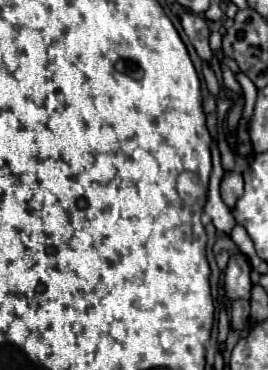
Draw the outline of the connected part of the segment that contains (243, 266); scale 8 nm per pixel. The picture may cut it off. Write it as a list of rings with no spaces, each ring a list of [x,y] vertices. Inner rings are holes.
[[[243,253],[229,257],[227,269],[225,269],[225,289],[231,301],[241,299],[241,297],[249,299],[251,295],[249,273],[251,273],[251,265]]]

